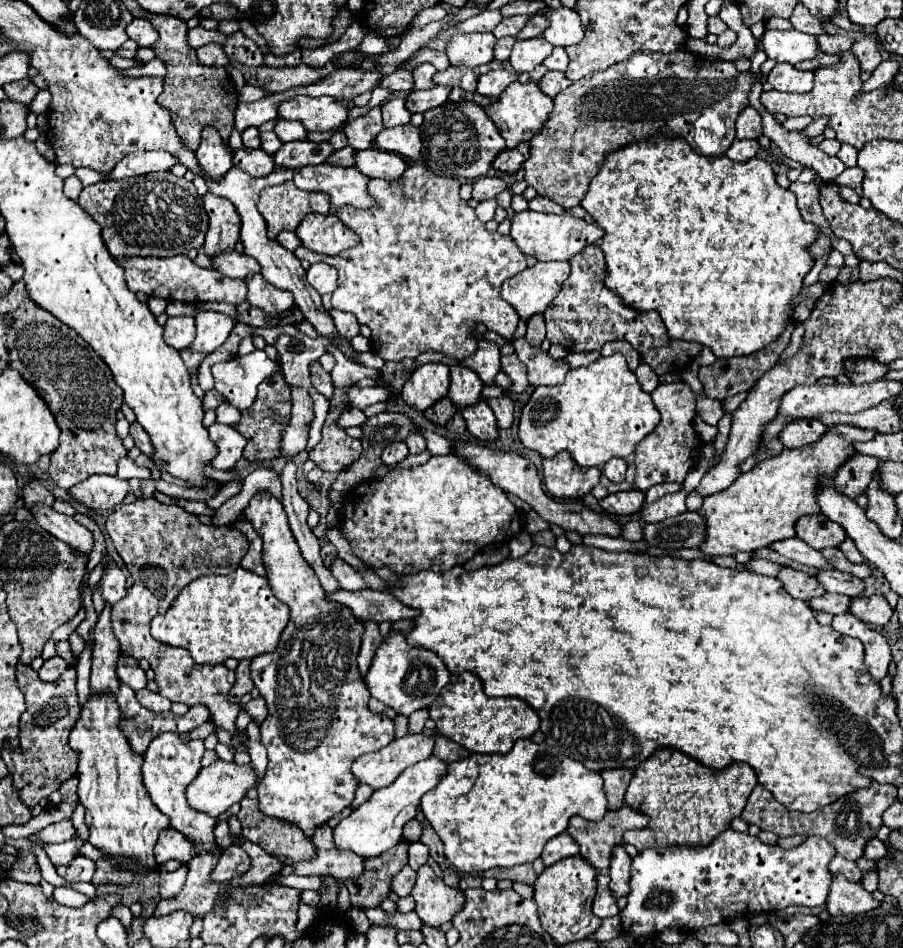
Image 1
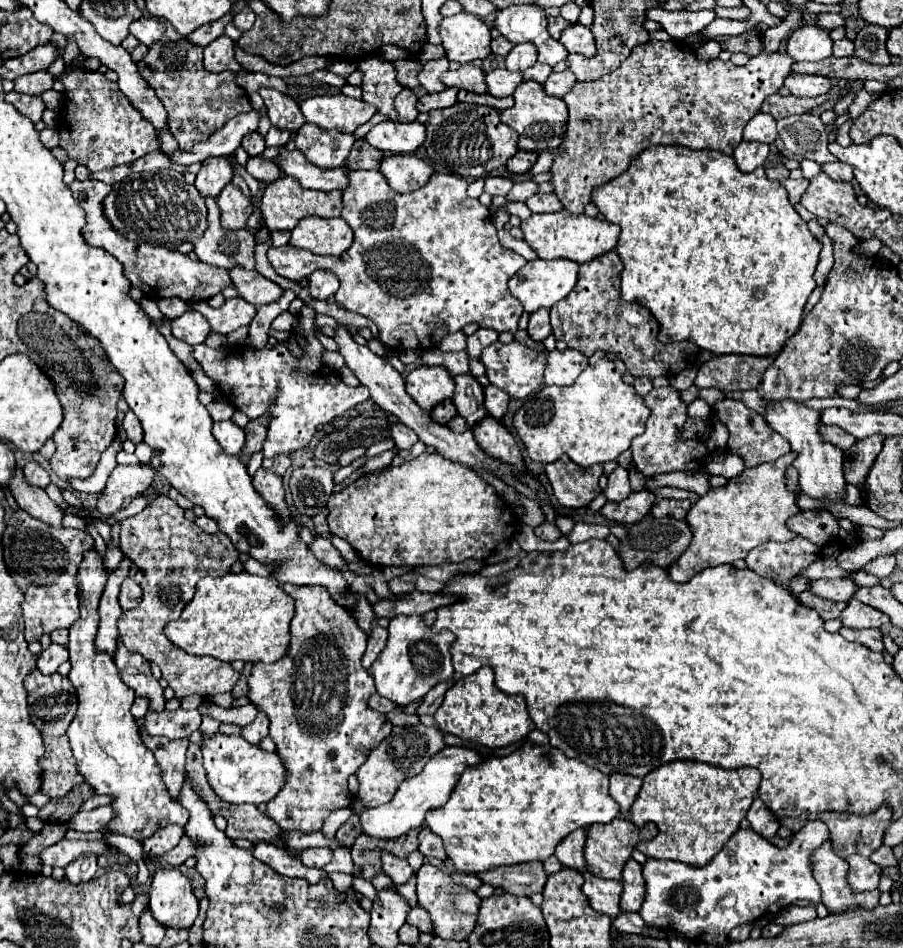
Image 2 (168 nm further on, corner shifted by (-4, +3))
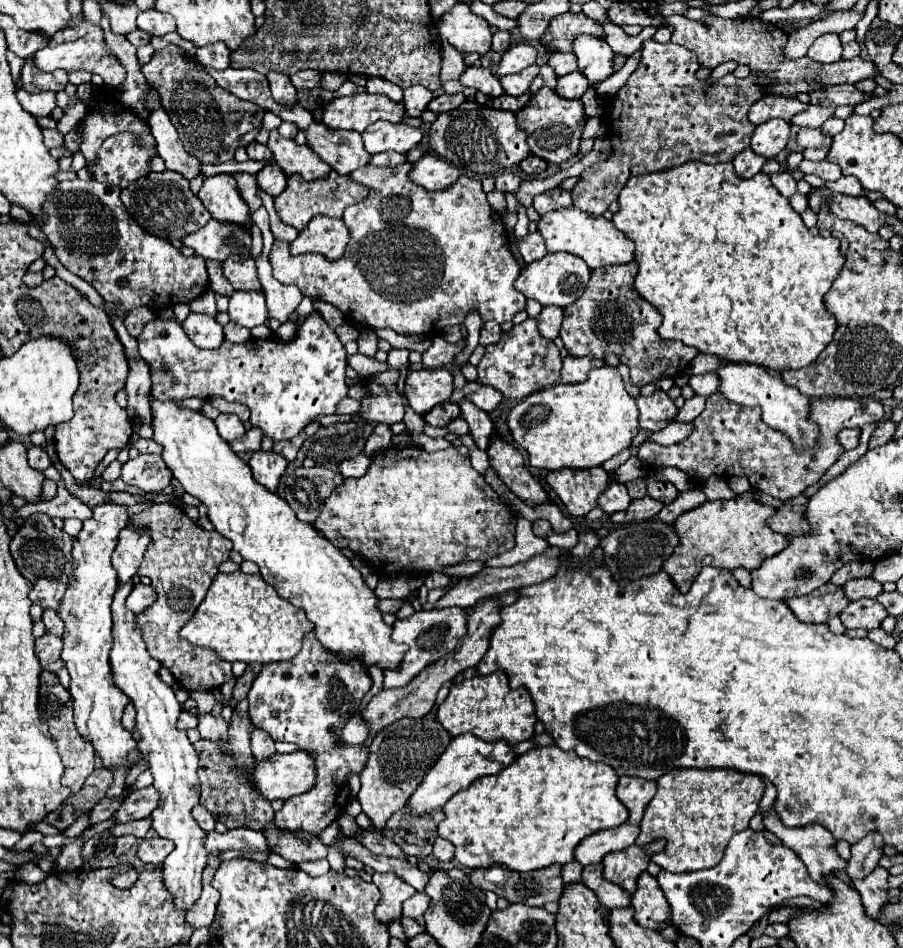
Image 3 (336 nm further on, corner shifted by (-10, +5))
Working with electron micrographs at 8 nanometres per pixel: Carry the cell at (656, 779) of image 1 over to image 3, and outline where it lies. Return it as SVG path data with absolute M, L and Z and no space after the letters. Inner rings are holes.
M670 770L656 782L658 792L644 810L636 844L644 846L652 840L666 838L666 848L654 854L652 862L670 872L692 872L716 866L730 838L748 828L764 794L762 776L738 770Z

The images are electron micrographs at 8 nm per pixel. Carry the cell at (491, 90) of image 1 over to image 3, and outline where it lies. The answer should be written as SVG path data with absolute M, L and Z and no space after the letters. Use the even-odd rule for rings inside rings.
M532 64L528 68L524 68L522 72L516 72L516 74L508 74L508 76L500 76L500 84L504 88L506 94L510 96L520 96L520 94L526 94L528 88L530 88L530 82L534 80L534 76L538 74L540 66L538 64Z

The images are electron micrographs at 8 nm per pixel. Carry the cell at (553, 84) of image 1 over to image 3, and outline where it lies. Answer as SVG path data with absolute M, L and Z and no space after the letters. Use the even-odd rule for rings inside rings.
M580 72L564 74L558 78L558 84L556 84L556 94L562 98L570 98L570 100L580 98L586 90L588 90L588 80Z

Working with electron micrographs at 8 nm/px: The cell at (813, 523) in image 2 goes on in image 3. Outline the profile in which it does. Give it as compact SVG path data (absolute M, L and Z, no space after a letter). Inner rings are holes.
M784 506L780 508L770 520L768 520L768 526L774 530L774 532L780 532L780 534L808 534L810 530L810 524L806 520L806 510L802 508L794 508L794 506Z

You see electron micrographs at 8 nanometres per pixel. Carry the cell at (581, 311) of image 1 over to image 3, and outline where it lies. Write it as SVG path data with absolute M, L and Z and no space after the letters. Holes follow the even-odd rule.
M634 260L620 266L596 268L590 276L584 294L572 306L564 308L560 336L572 356L604 358L610 352L618 354L620 360L630 368L632 384L644 386L650 382L656 384L666 376L672 378L688 370L698 350L692 350L682 342L660 338L658 334L658 326L662 322L660 312L656 312L634 290L636 272L638 266Z

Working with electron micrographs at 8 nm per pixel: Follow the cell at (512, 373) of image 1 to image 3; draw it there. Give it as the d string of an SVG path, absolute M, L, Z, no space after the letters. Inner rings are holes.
M526 320L514 326L510 332L504 332L496 344L490 344L484 352L484 358L480 360L476 368L478 368L476 382L488 384L500 390L506 398L522 400L538 390L544 390L560 382L562 358L560 358L560 350L556 348L556 344L540 336L536 328L536 320Z

